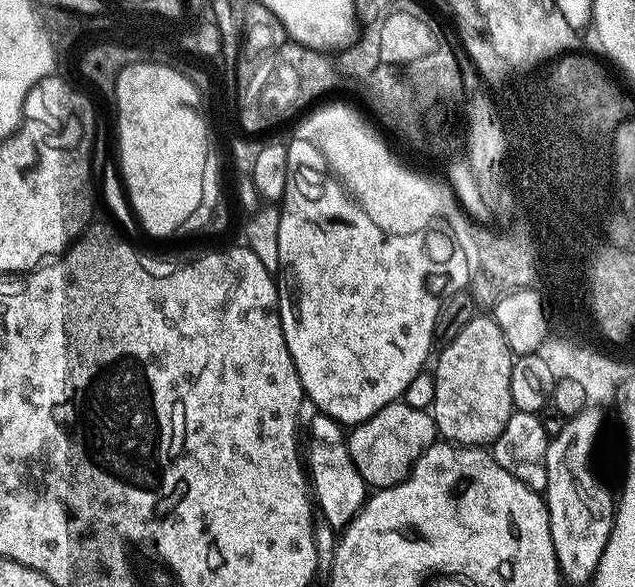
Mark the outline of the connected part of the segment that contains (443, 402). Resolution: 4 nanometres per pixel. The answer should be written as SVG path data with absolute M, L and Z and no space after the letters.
M476 314L453 338L453 342L442 345L438 349L439 361L433 367L435 378L435 397L429 409L435 417L435 431L444 441L460 446L490 446L505 430L505 422L509 422L513 411L511 391L509 390L509 374L513 374L513 353L505 342L505 334L501 334L501 326L497 326L494 315Z

